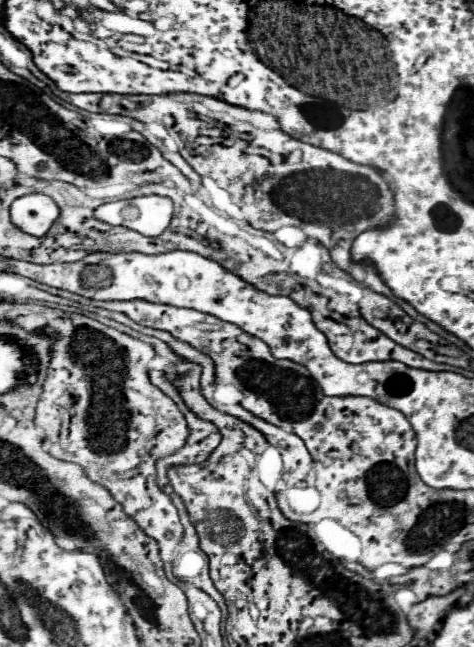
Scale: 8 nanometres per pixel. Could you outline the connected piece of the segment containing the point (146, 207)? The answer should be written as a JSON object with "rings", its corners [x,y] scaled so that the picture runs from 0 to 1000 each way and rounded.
{"rings":[[[289,303],[213,315],[200,337],[238,349],[268,349],[302,365],[340,365],[365,337],[365,312],[352,303]]]}

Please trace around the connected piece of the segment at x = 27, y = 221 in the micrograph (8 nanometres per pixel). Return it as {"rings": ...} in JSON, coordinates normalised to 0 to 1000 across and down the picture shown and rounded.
{"rings":[[[53,300],[32,309],[32,349],[70,365],[91,365],[124,334],[124,318],[99,300]]]}

